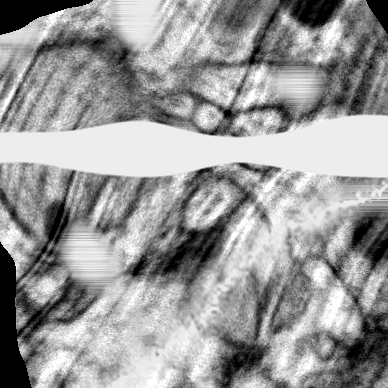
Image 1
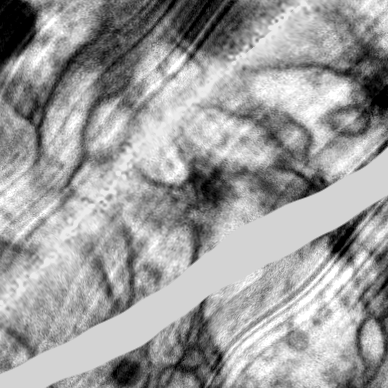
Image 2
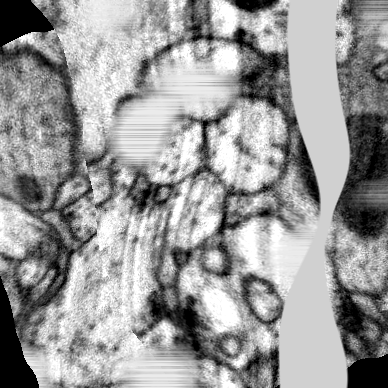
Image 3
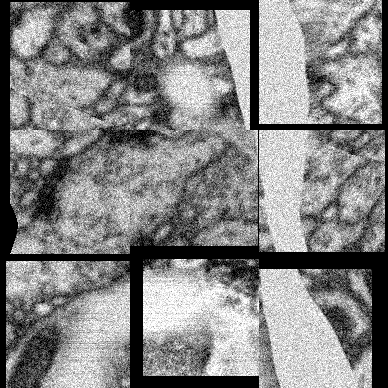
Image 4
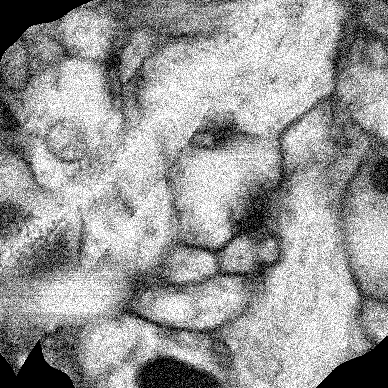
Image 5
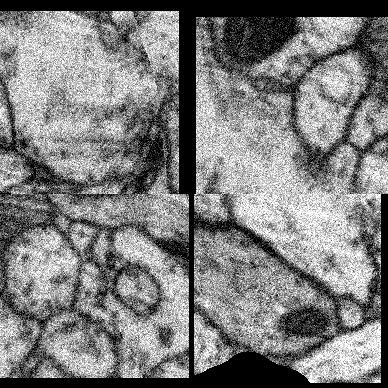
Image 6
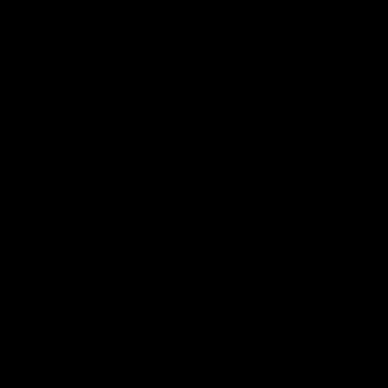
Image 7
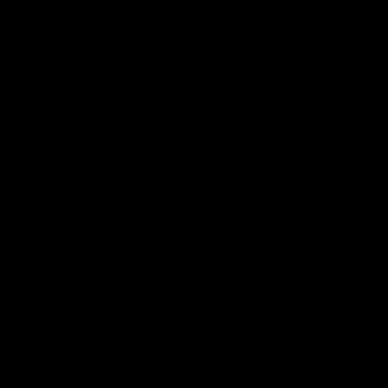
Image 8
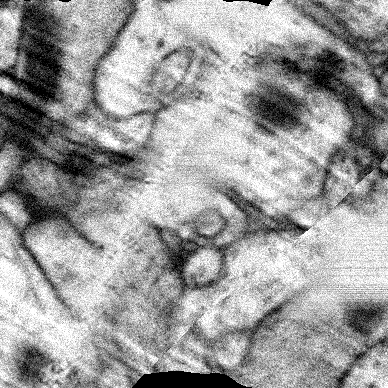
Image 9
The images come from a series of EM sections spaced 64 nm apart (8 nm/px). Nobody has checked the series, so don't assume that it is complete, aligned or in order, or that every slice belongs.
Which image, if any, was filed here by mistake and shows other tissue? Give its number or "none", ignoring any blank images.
4

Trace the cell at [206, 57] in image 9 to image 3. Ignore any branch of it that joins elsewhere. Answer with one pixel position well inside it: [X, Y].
[212, 302]

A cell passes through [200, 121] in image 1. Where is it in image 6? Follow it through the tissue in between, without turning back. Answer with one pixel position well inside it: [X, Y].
[341, 168]

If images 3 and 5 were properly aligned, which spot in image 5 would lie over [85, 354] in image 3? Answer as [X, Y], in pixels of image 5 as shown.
[284, 4]

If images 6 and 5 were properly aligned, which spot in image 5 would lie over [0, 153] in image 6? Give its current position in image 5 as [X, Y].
[341, 98]

